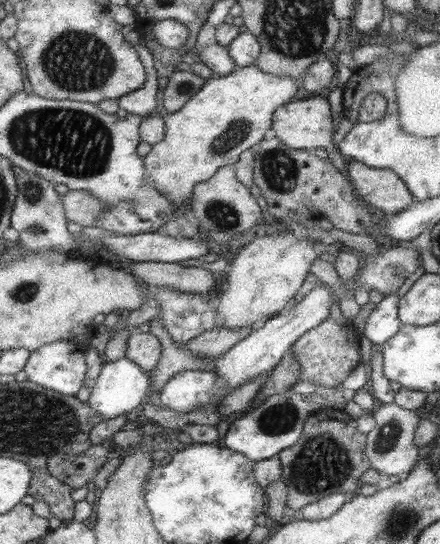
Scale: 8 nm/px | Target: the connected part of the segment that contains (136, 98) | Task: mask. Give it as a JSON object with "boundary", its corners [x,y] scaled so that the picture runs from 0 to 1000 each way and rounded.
{"boundary":[[[318,77],[314,88],[332,123],[334,151],[325,162],[275,178],[270,189],[273,199],[289,204],[295,211],[336,215],[352,211],[357,169],[364,167],[364,151],[357,145],[357,129],[348,99],[336,92],[332,77]]]}

